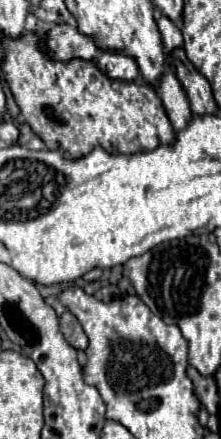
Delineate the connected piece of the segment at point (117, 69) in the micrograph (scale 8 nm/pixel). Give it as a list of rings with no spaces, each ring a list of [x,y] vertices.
[[[101,53],[97,67],[103,75],[115,81],[135,81],[139,79],[137,63],[127,55],[113,55],[113,53]]]

